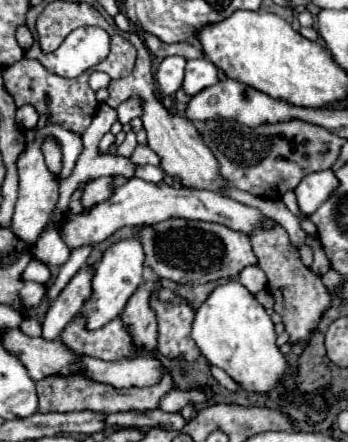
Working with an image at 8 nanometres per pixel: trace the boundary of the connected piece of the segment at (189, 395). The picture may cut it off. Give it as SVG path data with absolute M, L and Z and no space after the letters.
M171 389L169 393L165 393L161 397L161 403L159 403L159 409L161 411L167 411L167 413L179 413L189 401L193 403L199 403L199 401L207 401L209 399L209 393L207 391L181 391L181 389Z

